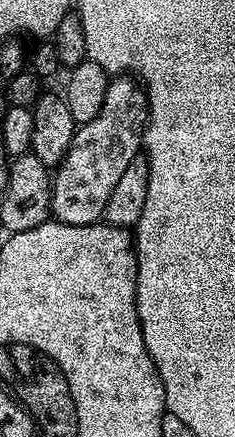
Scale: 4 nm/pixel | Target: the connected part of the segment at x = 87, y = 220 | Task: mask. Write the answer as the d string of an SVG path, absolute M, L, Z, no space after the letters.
M129 75L115 76L108 87L108 95L104 95L100 115L96 115L92 123L75 128L64 159L53 170L50 187L53 220L69 225L92 225L103 220L116 183L143 148L147 112L145 88Z

